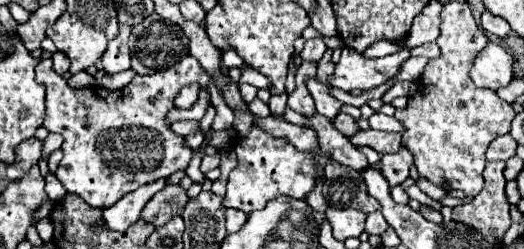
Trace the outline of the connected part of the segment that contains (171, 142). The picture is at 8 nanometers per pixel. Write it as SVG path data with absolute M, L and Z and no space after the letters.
M184 57L180 63L166 71L156 71L152 75L136 75L124 89L108 91L102 87L90 89L72 89L62 75L52 69L52 59L42 59L36 67L36 81L46 85L46 117L44 127L52 133L60 133L64 137L62 151L64 157L56 171L56 177L62 181L68 193L80 195L88 205L106 209L114 205L126 193L138 189L148 181L156 181L162 177L170 177L172 173L186 169L192 157L192 149L186 145L182 135L176 135L170 127L168 111L174 109L176 93L184 85L200 83L200 87L208 87L208 73L200 69L200 63L194 57Z

